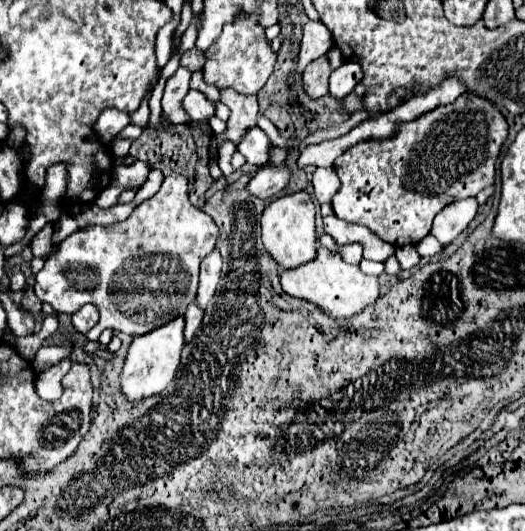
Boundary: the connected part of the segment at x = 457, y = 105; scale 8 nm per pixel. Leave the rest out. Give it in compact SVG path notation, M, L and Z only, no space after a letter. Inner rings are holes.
M461 95L449 105L435 107L433 111L423 113L409 123L399 123L391 137L359 141L355 147L337 157L333 167L339 175L341 189L333 197L333 211L339 219L347 223L369 227L377 237L395 247L417 245L425 235L429 235L435 215L445 205L459 199L475 197L479 191L493 185L495 161L501 153L501 145L507 141L507 135L509 125L491 101L479 95ZM383 175L385 179L389 179L389 187L381 185Z

